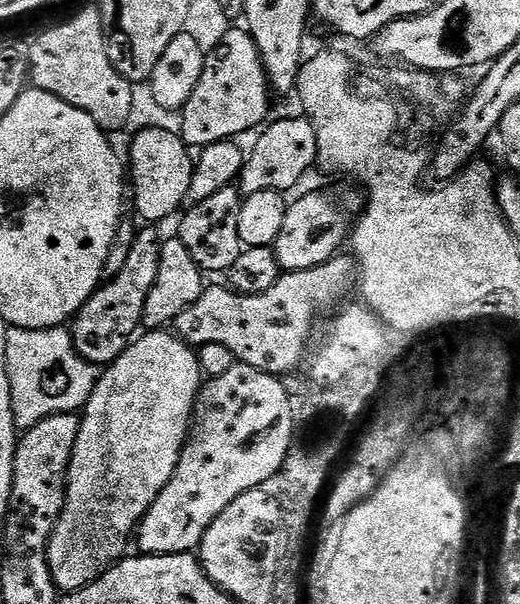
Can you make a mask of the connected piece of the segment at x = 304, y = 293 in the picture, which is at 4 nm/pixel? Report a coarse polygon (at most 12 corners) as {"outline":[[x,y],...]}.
{"outline":[[355,258],[283,272],[260,295],[203,288],[172,322],[285,378],[318,316],[355,292]]}

